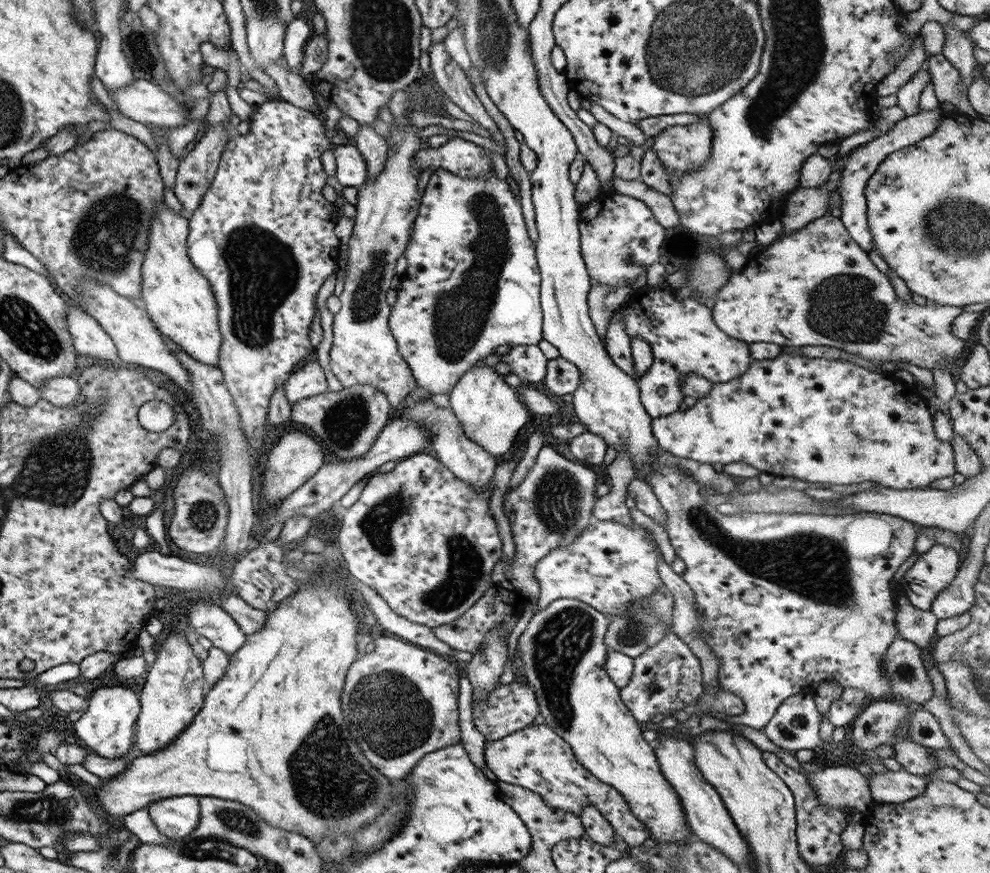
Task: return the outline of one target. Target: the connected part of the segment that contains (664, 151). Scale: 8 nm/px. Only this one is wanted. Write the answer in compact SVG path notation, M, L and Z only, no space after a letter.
M706 119L699 123L686 126L671 126L665 128L659 135L653 137L651 148L655 151L657 159L661 161L664 170L668 175L690 172L702 168L709 159L711 153L712 131Z

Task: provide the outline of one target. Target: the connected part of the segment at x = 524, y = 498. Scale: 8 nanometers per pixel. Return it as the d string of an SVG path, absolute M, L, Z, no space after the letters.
M542 444L539 449L533 466L528 470L527 474L521 482L505 492L505 498L502 499L503 512L509 520L511 538L514 544L514 554L512 562L509 563L501 556L495 566L493 566L492 574L490 575L490 585L488 590L480 596L463 615L459 616L452 622L433 627L431 632L437 640L445 643L453 650L460 652L469 652L474 654L478 647L482 644L483 636L486 632L501 623L501 629L506 632L506 640L511 632L517 619L523 612L525 603L531 599L531 605L534 609L538 598L538 585L534 580L533 572L535 563L542 559L547 552L559 545L571 543L579 533L583 532L585 525L589 523L589 519L593 518L591 507L595 503L595 488L597 488L596 475L588 465L582 462L573 462L557 452L557 449L552 448L548 444Z

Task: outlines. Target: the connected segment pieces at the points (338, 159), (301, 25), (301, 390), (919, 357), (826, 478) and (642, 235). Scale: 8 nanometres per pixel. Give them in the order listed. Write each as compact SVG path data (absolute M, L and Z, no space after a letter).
M350 142L332 147L335 157L335 178L342 187L359 187L365 182L367 175L366 165L357 150L357 147Z
M295 18L287 24L283 36L283 58L289 70L295 70L301 66L301 56L303 56L303 46L309 40L309 26L303 18Z
M317 360L306 362L283 383L283 396L289 406L327 391L327 382Z
M830 214L820 216L808 222L806 226L799 228L799 230L790 236L781 238L776 242L771 242L761 252L749 252L746 256L745 265L738 272L733 272L730 277L722 281L721 288L717 290L714 305L711 309L712 320L721 332L747 344L751 342L772 342L779 347L788 346L789 348L799 346L831 346L831 348L837 348L837 350L843 350L843 352L849 352L849 354L857 354L857 356L861 356L861 358L873 363L893 363L899 360L899 362L906 362L913 364L913 366L919 366L919 368L927 368L927 370L949 368L949 372L954 375L957 372L957 366L959 366L957 362L959 362L959 358L963 358L963 352L967 348L967 340L961 340L961 338L957 338L951 333L951 322L955 320L955 316L959 316L963 312L963 307L940 305L937 303L920 305L915 301L897 299L890 280L873 265L867 253L868 251L859 248L859 245L853 242L847 235L840 218L833 217Z
M780 351L772 359L751 360L747 369L738 377L724 383L712 383L707 395L697 399L691 407L683 411L675 411L667 416L651 419L651 434L657 440L661 450L673 456L703 462L703 464L729 464L729 462L745 462L760 473L772 476L793 476L811 485L830 486L832 484L857 484L874 481L875 486L881 485L895 490L924 489L937 478L950 477L955 473L954 458L950 442L939 442L932 428L932 417L927 410L927 401L918 394L916 386L903 386L903 383L888 380L883 374L869 372L867 369L847 361L824 358L805 358L795 352Z
M605 190L589 203L578 205L578 210L580 253L591 286L631 286L639 274L645 274L651 264L659 262L659 247L664 238L643 203Z

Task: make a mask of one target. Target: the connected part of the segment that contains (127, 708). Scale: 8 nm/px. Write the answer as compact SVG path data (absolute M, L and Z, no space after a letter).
M121 685L102 686L88 694L88 706L81 717L73 722L73 732L81 744L95 755L109 760L131 757L133 724L139 713L139 701L132 690Z

